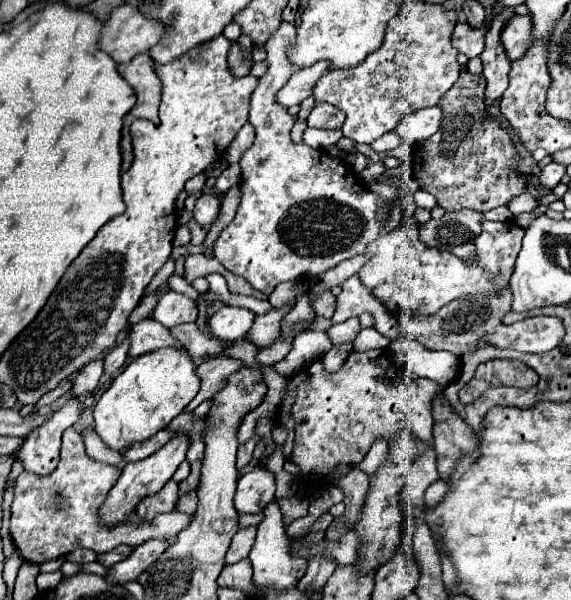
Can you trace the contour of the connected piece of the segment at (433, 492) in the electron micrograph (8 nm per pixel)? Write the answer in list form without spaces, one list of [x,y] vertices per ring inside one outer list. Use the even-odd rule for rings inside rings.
[[[437,479],[435,483],[431,483],[425,491],[425,507],[435,507],[439,505],[439,501],[443,499],[443,495],[447,493],[449,485],[443,479]]]

